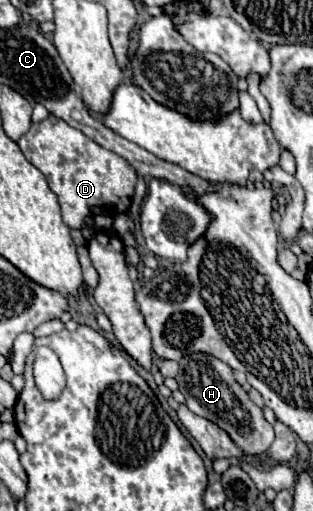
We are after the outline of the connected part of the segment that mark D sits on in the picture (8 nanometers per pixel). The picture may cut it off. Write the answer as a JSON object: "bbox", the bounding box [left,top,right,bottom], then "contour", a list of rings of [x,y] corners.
{"bbox":[18,116,138,230],"contour":[[[48,116],[46,120],[32,126],[18,140],[18,146],[24,152],[26,160],[46,176],[50,190],[58,196],[62,220],[70,230],[82,228],[86,216],[118,216],[130,208],[134,184],[138,178],[132,164],[116,152],[102,148],[80,130],[68,126],[64,120]]]}

